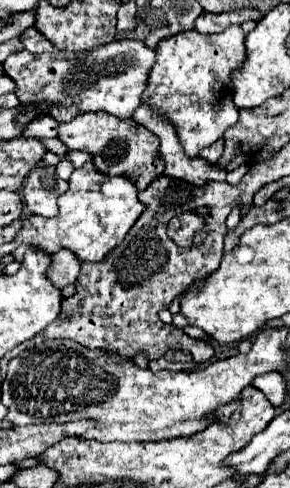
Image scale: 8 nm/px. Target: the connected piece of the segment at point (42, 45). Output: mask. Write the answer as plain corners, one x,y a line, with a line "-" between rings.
34,26
32,28
26,28
22,34
20,34
20,42
24,44
24,48
32,54
42,54
42,52
60,52
48,38
44,38

